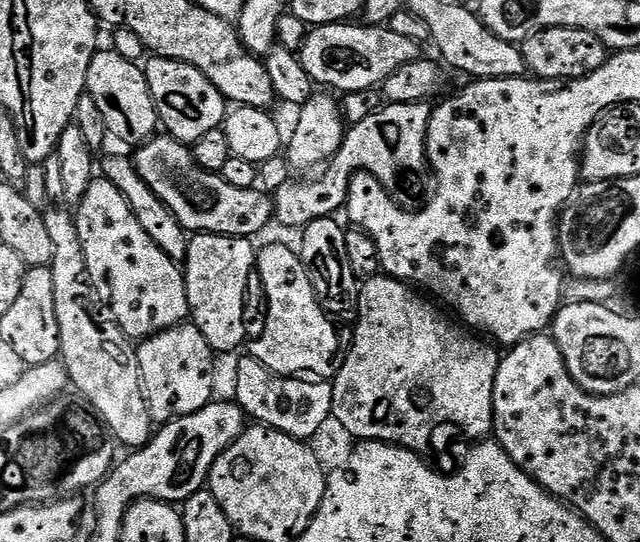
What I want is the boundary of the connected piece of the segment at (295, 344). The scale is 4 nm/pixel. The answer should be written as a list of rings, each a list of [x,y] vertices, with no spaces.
[[[287,246],[260,249],[257,254],[257,278],[263,281],[263,294],[267,297],[267,327],[259,342],[250,343],[250,357],[265,364],[265,368],[274,374],[330,379],[336,365],[339,334],[331,323],[334,321],[319,303],[302,257]]]

